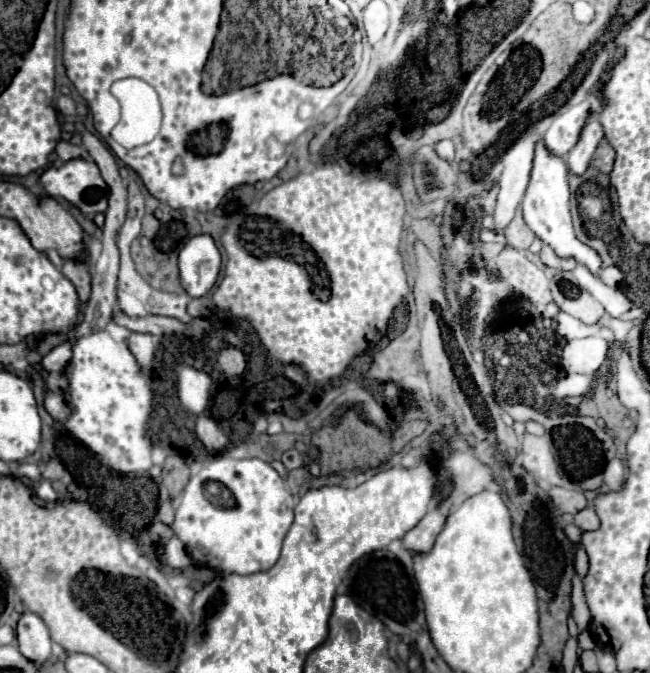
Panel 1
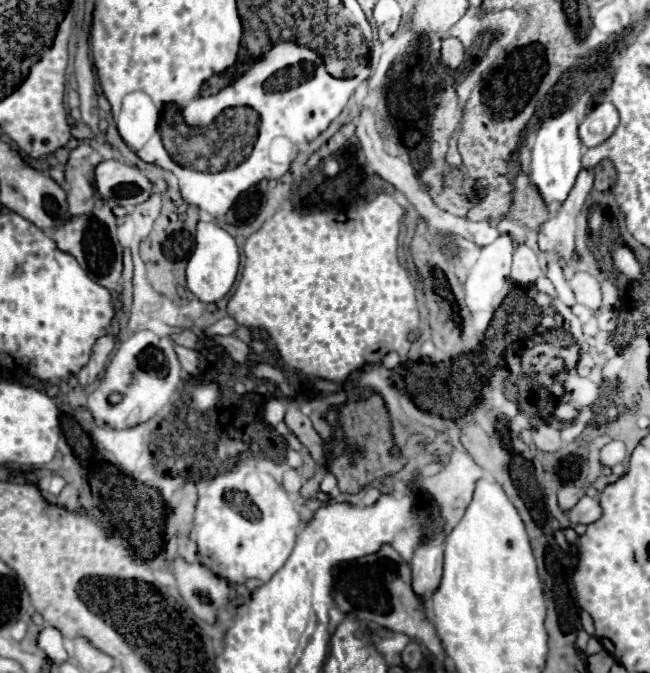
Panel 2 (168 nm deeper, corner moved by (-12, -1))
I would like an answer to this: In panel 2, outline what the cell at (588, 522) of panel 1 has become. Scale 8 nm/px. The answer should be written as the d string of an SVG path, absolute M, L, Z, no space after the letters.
M582 496L578 500L578 504L572 510L568 510L566 514L568 514L572 526L576 526L576 524L592 524L602 516L602 508L600 508L596 498Z

